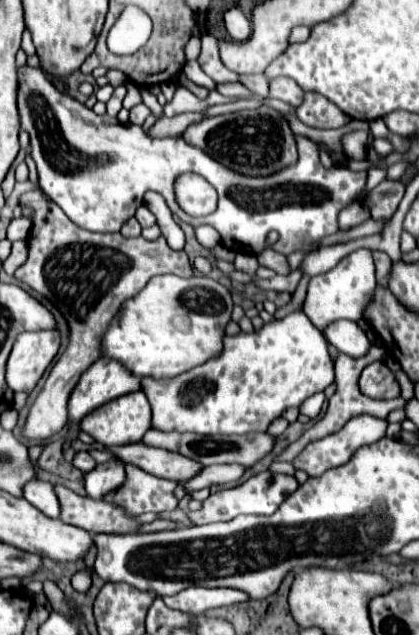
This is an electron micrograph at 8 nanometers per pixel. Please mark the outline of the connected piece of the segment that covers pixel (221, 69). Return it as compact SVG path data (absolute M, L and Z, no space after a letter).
M202 33L202 53L198 57L198 63L206 75L210 75L216 83L236 83L240 77L232 71L228 71L220 57L218 57L218 39L210 33Z

